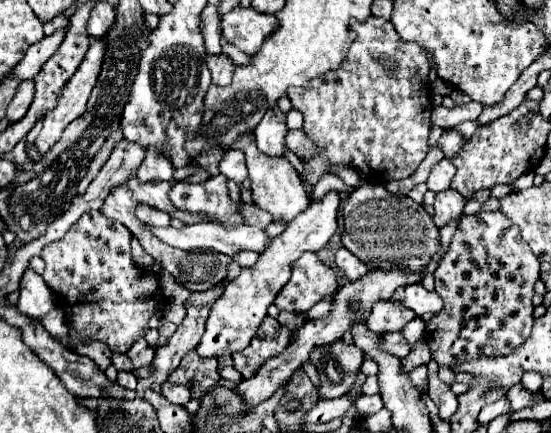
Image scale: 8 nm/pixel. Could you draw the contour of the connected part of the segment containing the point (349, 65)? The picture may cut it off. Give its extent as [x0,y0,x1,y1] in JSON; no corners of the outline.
[287,16,433,186]

